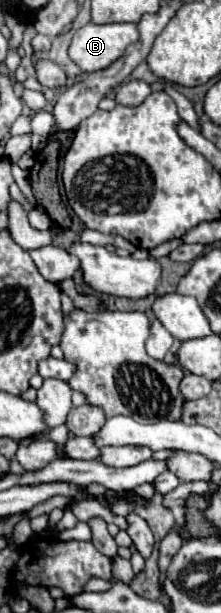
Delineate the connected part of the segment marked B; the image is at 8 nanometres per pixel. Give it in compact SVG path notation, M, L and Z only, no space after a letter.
M92 24L74 32L70 58L84 72L98 72L122 58L126 48L138 40L136 24Z

